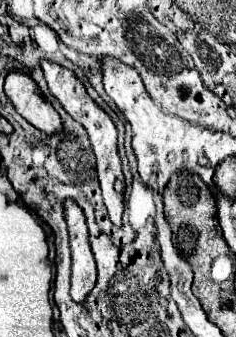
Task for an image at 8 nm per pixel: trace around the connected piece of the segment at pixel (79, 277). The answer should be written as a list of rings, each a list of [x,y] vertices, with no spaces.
[[[73,199],[65,201],[65,219],[69,227],[69,243],[71,243],[71,257],[73,257],[71,297],[75,303],[83,303],[91,293],[91,289],[95,287],[97,269],[89,245],[89,233],[87,233],[83,209]]]

